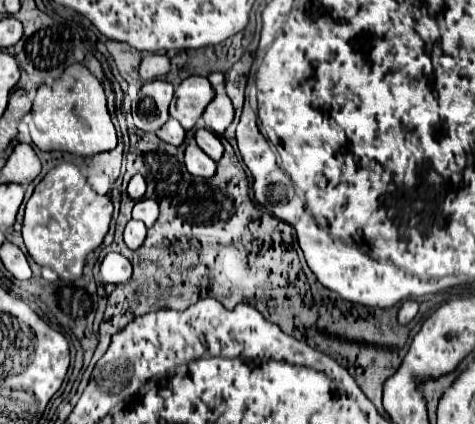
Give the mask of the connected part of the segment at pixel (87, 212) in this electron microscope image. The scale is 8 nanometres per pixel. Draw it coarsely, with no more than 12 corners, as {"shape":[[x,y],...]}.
{"shape":[[73,163],[41,179],[23,217],[35,263],[65,281],[103,243],[111,199]]}

